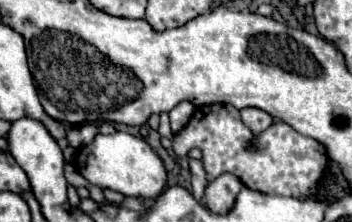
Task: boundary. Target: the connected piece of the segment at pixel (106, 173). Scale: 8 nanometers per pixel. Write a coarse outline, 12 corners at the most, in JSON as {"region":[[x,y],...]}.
{"region":[[98,134],[78,150],[90,184],[158,198],[166,170],[144,138]]}

